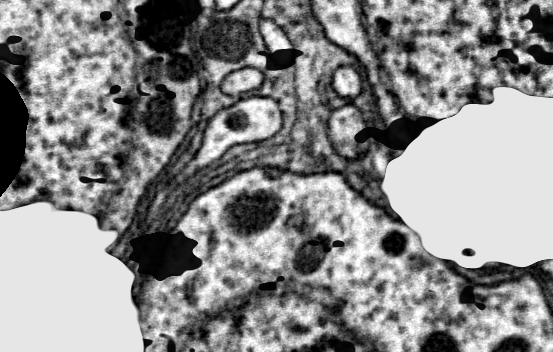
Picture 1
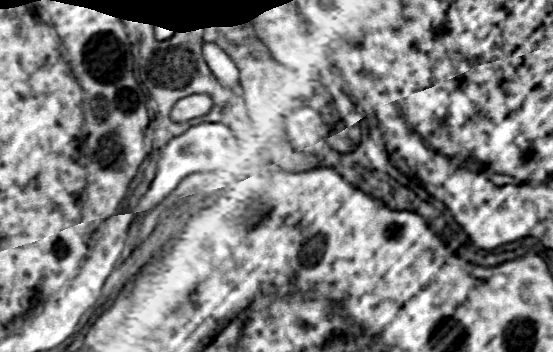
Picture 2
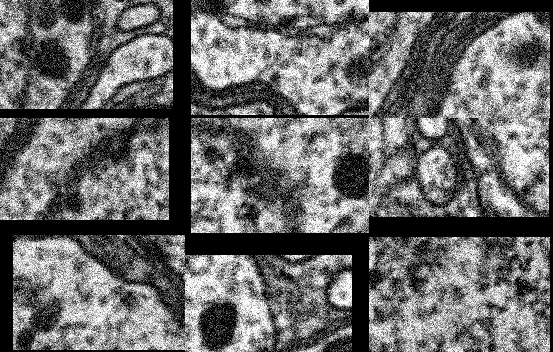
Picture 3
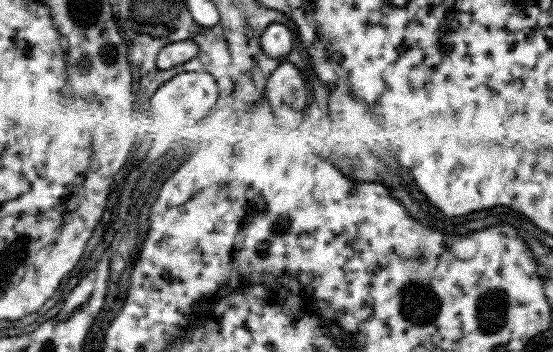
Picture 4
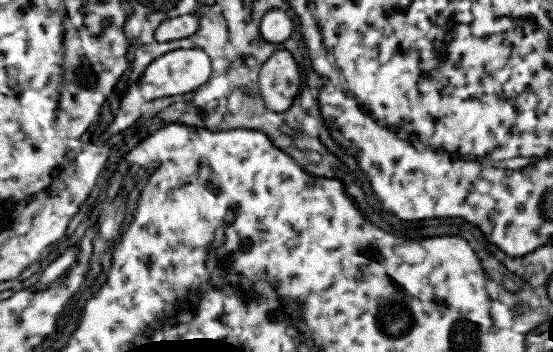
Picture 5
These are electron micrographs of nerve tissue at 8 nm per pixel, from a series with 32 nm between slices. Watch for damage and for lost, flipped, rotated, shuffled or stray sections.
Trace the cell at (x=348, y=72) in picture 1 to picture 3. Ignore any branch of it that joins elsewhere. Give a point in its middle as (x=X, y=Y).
(x=432, y=122)

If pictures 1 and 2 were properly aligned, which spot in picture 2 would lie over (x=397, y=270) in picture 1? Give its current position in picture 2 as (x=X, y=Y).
(x=400, y=258)

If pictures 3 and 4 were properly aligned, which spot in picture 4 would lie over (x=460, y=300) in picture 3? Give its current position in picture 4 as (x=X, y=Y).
(x=491, y=63)

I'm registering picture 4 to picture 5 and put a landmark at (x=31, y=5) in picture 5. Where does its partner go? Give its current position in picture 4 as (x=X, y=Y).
(x=32, y=47)

